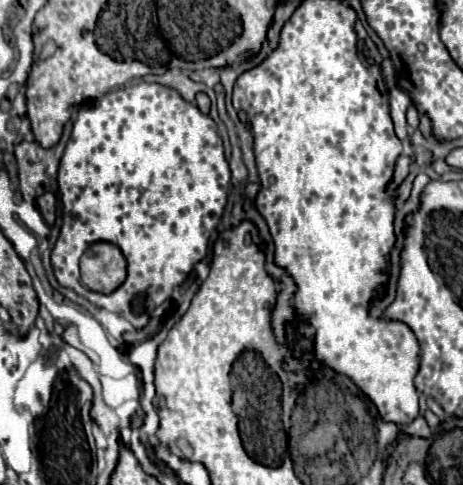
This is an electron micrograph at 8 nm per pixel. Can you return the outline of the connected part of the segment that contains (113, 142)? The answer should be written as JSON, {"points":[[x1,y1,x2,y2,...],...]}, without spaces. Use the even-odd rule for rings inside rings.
{"points":[[138,83,102,95,80,107,74,129,58,169,58,187,62,197,64,225,56,247,52,249,52,267,58,283,68,287,110,313,122,313,136,329,150,321,150,309,162,305,172,289,180,285,192,267,204,259,208,239,222,217,230,167,224,157,224,145,216,123,202,113,198,105,188,103,182,95,160,83],[90,243,116,243,128,261,128,277,114,293,104,295,82,285,78,261]]}

